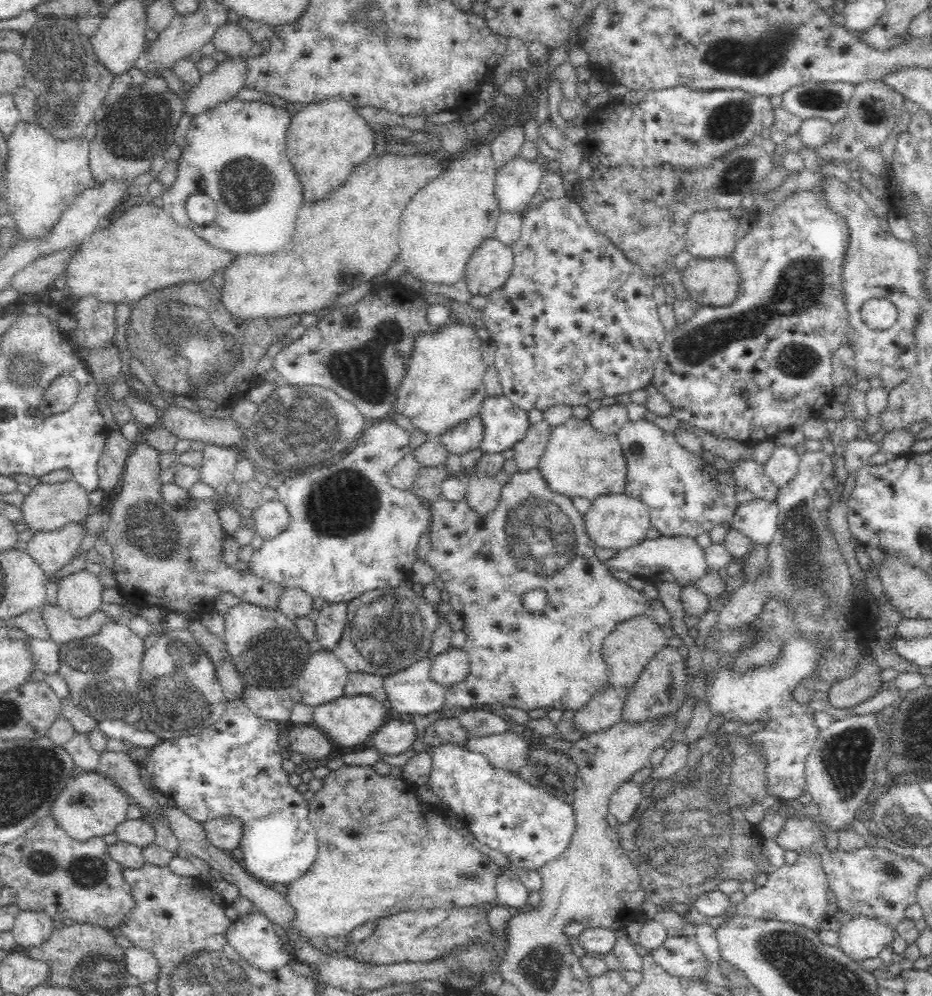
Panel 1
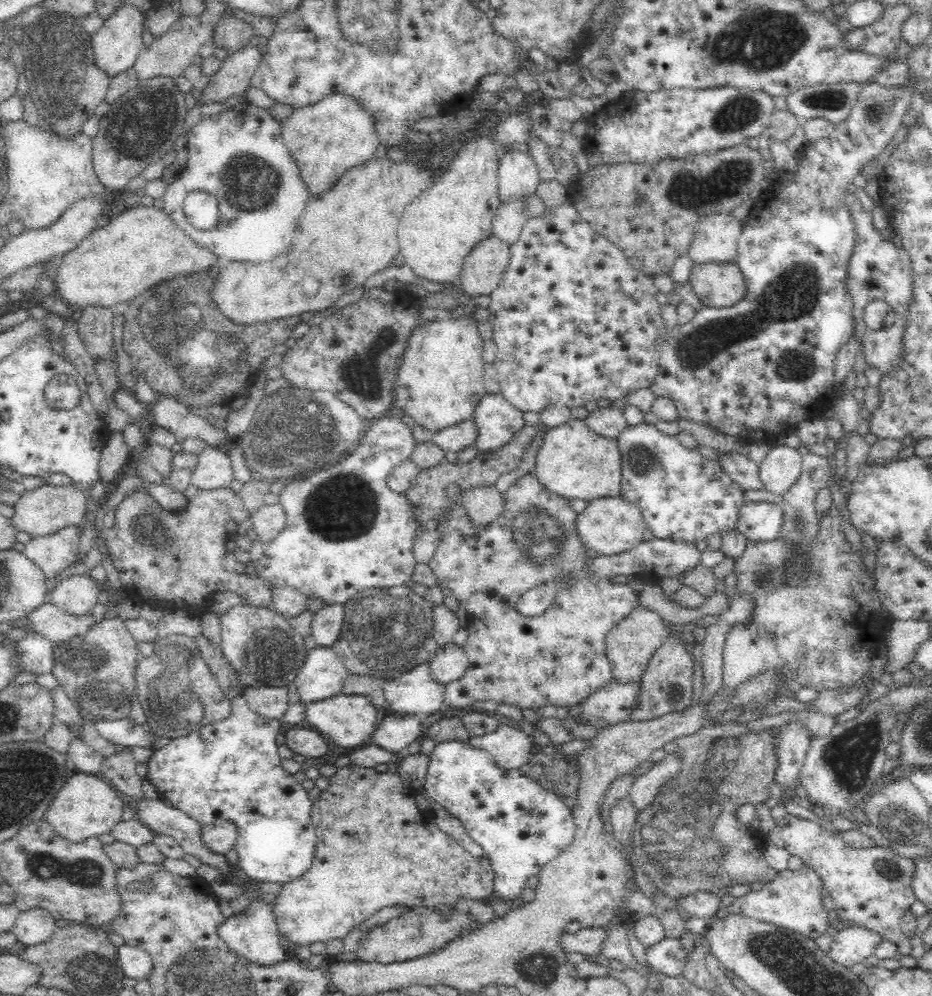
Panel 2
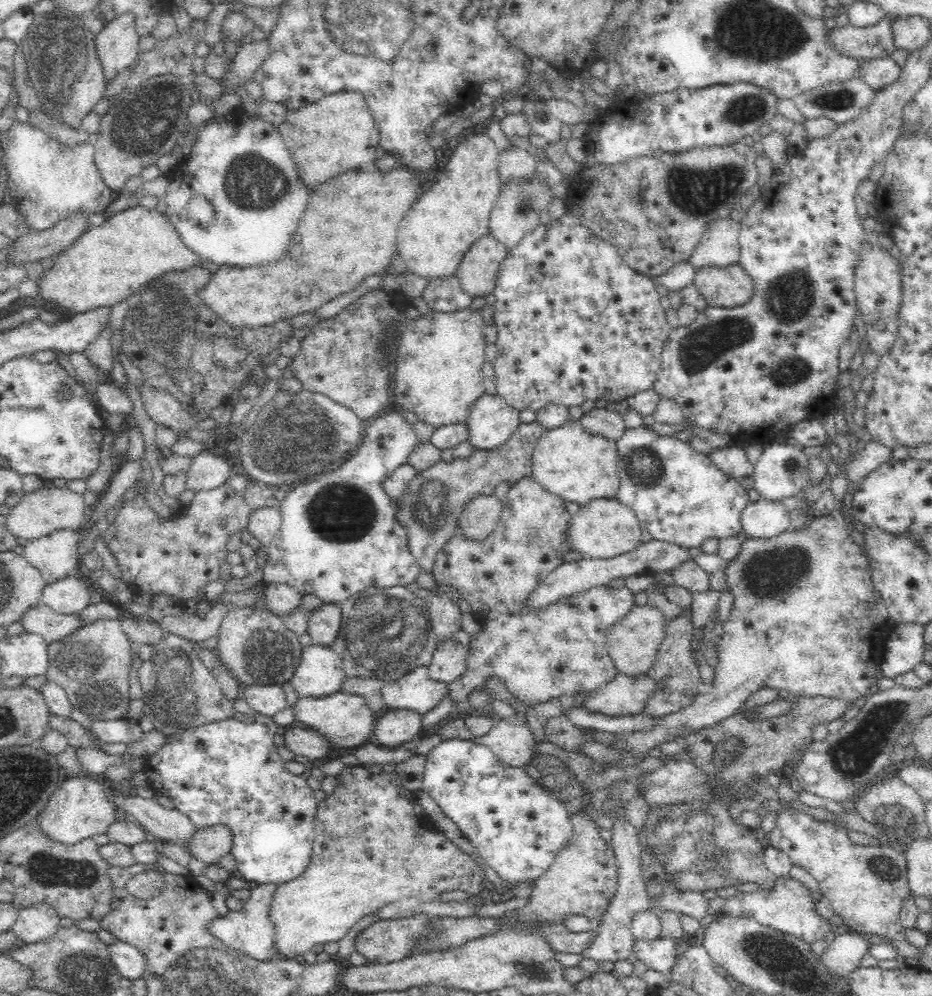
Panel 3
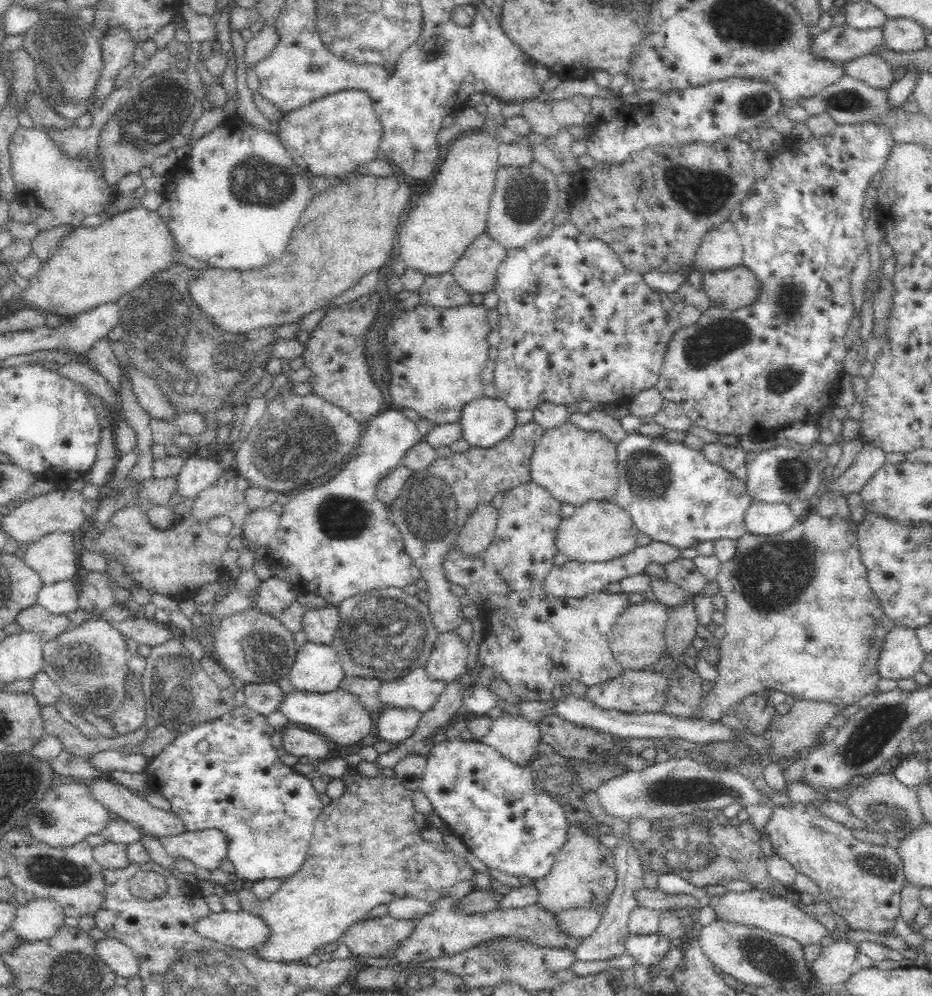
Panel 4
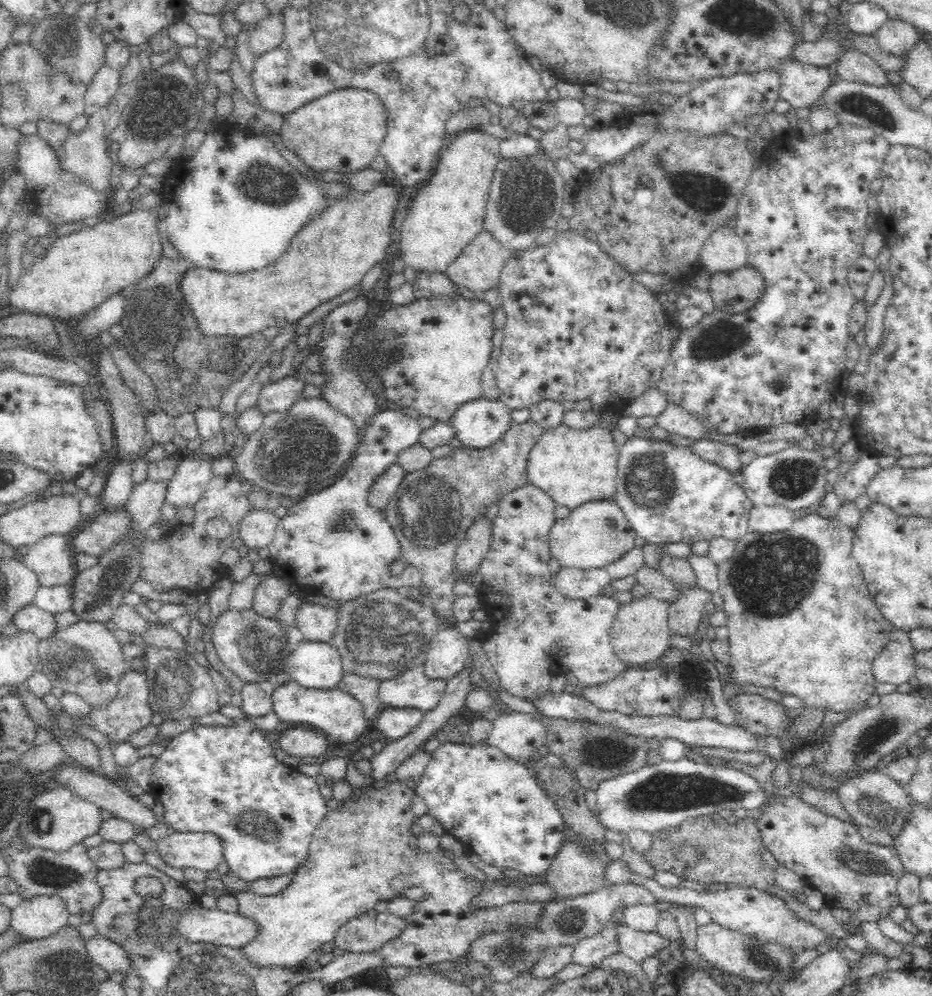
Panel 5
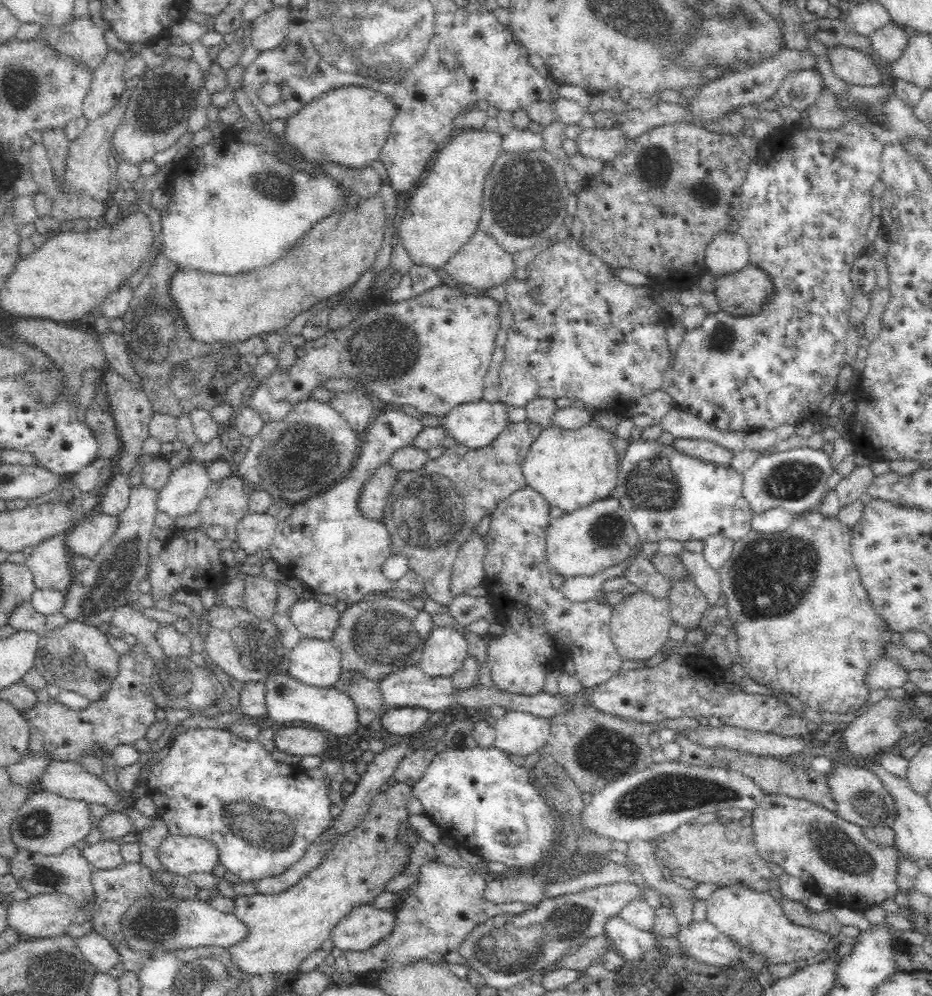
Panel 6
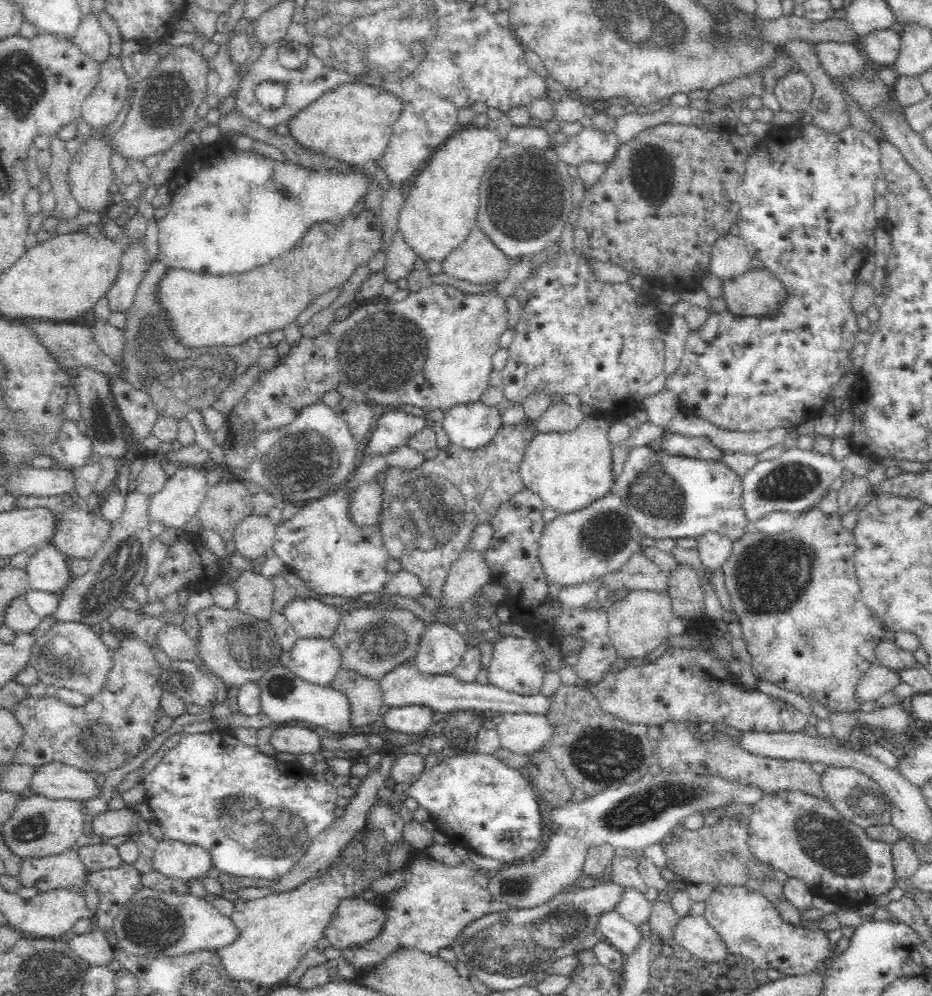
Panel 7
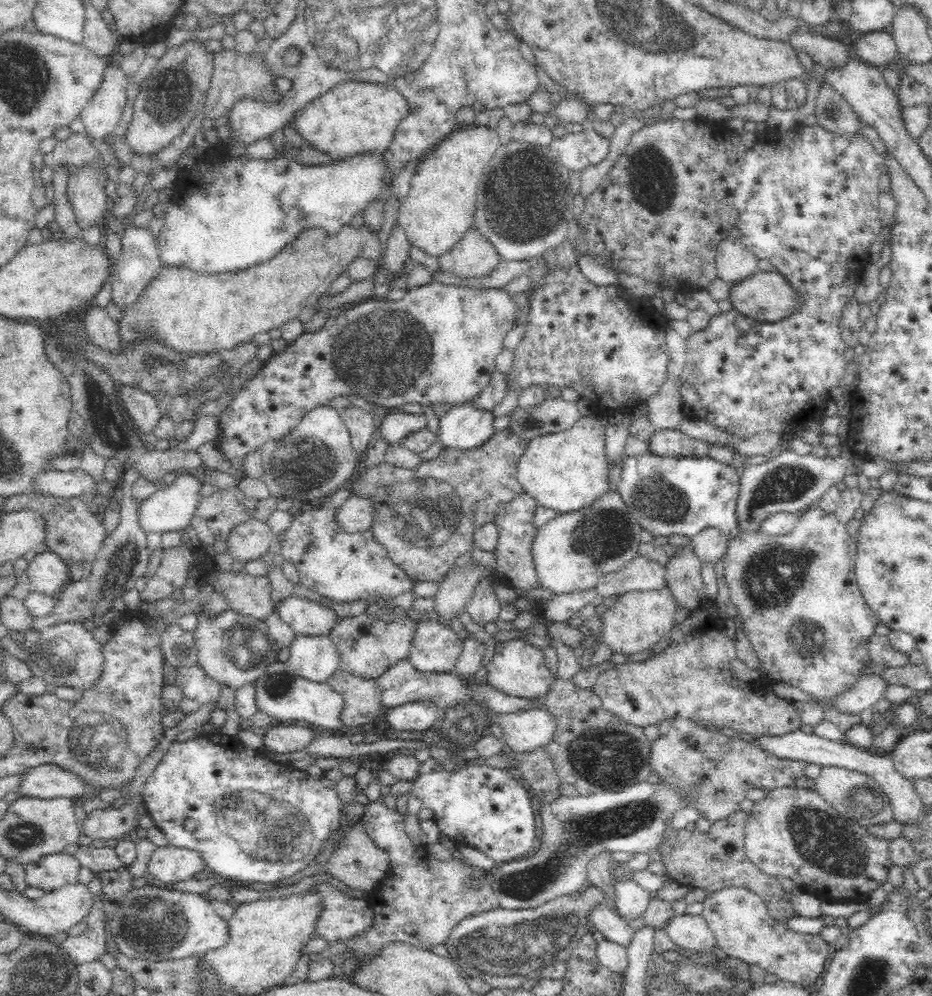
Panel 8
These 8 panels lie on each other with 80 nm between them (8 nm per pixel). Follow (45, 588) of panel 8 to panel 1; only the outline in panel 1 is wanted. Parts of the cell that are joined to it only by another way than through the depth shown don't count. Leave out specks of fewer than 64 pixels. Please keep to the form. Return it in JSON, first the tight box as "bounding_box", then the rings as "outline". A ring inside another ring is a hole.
{"bounding_box":[24,522,85,578],"outline":[[[72,522],[54,532],[34,533],[24,549],[49,578],[73,560],[85,534],[84,523]]]}

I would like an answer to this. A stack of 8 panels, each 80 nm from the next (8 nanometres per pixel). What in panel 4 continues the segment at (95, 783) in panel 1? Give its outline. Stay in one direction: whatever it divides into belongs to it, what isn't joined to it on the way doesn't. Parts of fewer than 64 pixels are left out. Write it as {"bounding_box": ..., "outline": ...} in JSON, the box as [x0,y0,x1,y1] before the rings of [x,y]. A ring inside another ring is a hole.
{"bounding_box":[22,779,110,848],"outline":[[[78,779],[57,780],[34,806],[34,812],[26,816],[22,825],[28,827],[32,839],[52,848],[66,848],[84,841],[86,836],[99,834],[110,820],[108,812],[90,795],[86,783],[78,783]]]}

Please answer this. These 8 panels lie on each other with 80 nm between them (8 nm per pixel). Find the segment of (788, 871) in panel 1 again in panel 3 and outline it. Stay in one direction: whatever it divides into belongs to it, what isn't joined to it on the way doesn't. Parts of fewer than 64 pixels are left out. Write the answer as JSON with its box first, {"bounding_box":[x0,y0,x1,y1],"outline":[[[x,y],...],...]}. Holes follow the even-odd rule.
{"bounding_box":[721,877,830,943],"outline":[[[782,877],[775,879],[770,889],[758,888],[752,892],[737,892],[725,900],[721,910],[723,914],[746,917],[774,930],[801,938],[804,942],[812,943],[823,940],[830,927],[828,921],[814,911],[815,901],[816,896],[798,881],[792,877]]]}

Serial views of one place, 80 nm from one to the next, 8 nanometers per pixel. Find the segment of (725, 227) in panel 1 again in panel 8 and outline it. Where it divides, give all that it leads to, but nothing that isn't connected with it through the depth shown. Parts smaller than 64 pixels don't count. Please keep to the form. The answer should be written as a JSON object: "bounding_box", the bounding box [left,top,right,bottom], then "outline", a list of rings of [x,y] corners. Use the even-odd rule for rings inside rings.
{"bounding_box":[716,237,760,285],"outline":[[[730,237],[716,249],[718,277],[730,285],[752,278],[760,270],[759,258],[746,248],[741,239]]]}

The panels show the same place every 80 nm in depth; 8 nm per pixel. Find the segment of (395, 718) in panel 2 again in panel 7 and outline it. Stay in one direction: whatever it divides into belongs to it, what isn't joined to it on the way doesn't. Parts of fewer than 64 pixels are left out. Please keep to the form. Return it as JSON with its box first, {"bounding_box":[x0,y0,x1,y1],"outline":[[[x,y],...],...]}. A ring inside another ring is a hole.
{"bounding_box":[382,704,435,734],"outline":[[[412,704],[389,707],[382,715],[386,728],[404,734],[418,734],[431,726],[435,711],[429,706]]]}

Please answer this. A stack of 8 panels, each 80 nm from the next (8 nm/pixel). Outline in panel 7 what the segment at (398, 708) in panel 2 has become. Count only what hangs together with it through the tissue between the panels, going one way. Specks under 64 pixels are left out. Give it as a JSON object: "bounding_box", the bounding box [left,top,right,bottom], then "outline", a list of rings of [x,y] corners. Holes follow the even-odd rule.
{"bounding_box":[378,660,550,714],"outline":[[[406,660],[398,664],[394,670],[386,673],[378,684],[383,692],[383,704],[388,707],[406,706],[420,704],[429,706],[435,712],[443,714],[454,710],[485,711],[491,710],[499,713],[528,713],[547,714],[550,703],[548,697],[542,693],[534,696],[522,696],[504,689],[499,689],[493,684],[480,684],[475,680],[462,682],[453,673],[450,674],[428,674],[419,671],[413,660]]]}

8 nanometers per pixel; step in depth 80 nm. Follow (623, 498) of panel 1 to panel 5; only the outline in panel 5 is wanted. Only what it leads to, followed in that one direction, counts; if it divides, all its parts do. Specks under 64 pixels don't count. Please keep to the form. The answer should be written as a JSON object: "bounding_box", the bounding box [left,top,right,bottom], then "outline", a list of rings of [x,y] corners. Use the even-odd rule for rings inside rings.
{"bounding_box":[549,499,637,570],"outline":[[[603,499],[586,502],[586,504],[572,510],[567,518],[556,520],[549,532],[549,546],[551,558],[558,561],[560,568],[576,567],[582,570],[590,570],[620,560],[626,552],[635,547],[636,538],[637,532],[632,529],[630,522],[626,519],[618,504],[613,499]]]}

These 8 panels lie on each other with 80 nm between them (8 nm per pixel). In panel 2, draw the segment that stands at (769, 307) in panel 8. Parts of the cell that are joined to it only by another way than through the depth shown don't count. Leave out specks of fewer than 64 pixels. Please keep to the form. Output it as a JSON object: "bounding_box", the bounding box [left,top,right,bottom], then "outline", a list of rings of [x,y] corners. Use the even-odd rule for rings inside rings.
{"bounding_box":[689,261,746,308],"outline":[[[732,261],[694,265],[689,283],[704,305],[716,308],[734,306],[746,294],[746,279]]]}

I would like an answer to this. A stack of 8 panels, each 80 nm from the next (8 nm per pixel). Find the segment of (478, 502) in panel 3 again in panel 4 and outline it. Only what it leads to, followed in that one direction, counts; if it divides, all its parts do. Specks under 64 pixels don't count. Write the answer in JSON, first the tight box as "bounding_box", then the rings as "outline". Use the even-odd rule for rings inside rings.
{"bounding_box":[457,503,499,558],"outline":[[[491,503],[478,506],[478,510],[466,520],[464,530],[458,535],[457,547],[460,555],[478,558],[486,552],[494,539],[499,512]]]}

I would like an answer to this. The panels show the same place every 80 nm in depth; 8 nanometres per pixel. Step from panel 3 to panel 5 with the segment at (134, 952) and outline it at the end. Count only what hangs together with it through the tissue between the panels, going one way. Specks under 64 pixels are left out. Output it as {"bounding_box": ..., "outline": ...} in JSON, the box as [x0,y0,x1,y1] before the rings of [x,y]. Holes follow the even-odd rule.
{"bounding_box":[84,933,131,974],"outline":[[[96,933],[95,936],[84,939],[84,947],[88,951],[89,960],[107,974],[112,972],[131,973],[130,957],[125,954],[119,944]]]}

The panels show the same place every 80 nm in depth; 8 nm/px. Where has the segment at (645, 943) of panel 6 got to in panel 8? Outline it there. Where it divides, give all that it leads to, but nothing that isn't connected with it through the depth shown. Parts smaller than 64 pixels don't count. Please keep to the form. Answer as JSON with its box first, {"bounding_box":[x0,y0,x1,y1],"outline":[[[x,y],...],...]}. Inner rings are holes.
{"bounding_box":[589,904,634,946],"outline":[[[596,904],[590,914],[589,921],[592,923],[592,930],[600,930],[606,939],[628,946],[632,940],[634,930],[628,925],[628,920],[624,919],[619,913],[610,909],[606,904]]]}

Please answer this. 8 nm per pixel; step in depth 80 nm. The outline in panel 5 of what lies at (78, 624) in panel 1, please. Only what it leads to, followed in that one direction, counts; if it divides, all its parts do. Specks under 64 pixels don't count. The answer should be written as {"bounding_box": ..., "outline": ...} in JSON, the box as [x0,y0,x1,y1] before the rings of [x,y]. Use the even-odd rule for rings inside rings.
{"bounding_box":[12,603,56,639],"outline":[[[33,603],[22,607],[12,620],[19,631],[33,633],[39,639],[48,638],[56,632],[56,620],[52,614],[43,612]]]}

